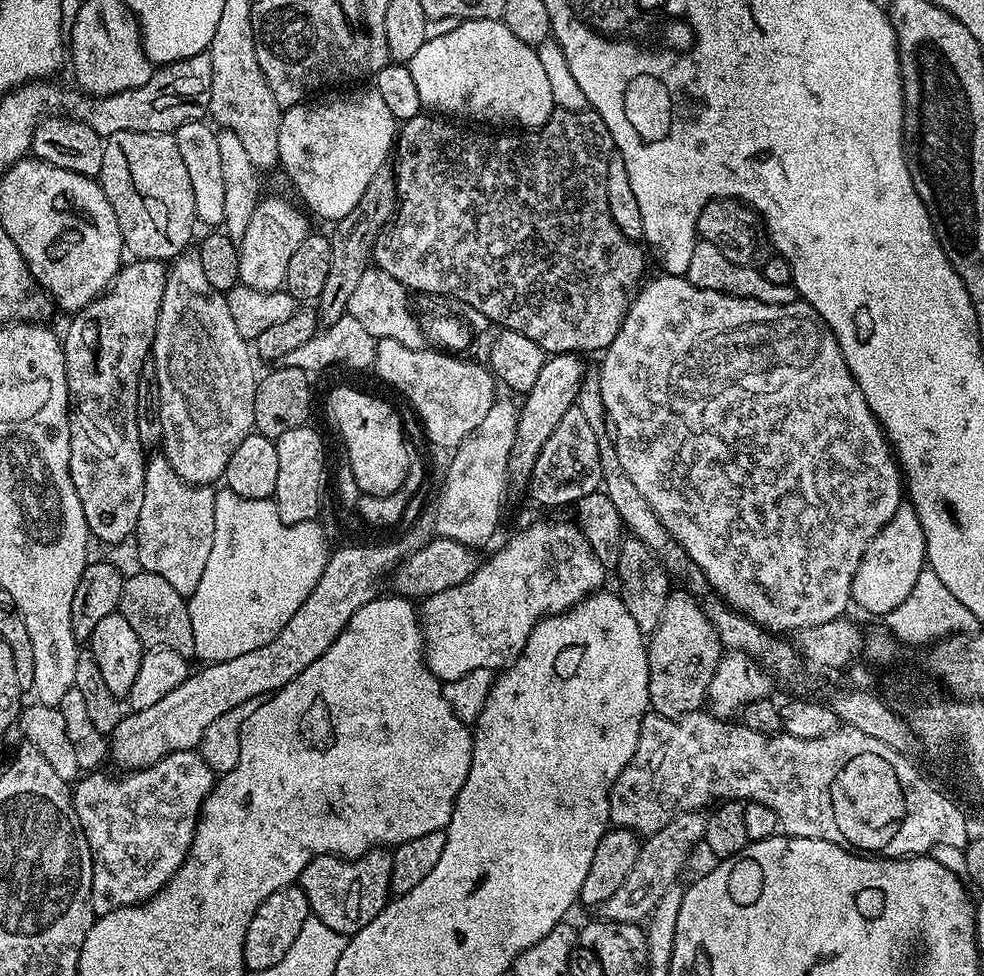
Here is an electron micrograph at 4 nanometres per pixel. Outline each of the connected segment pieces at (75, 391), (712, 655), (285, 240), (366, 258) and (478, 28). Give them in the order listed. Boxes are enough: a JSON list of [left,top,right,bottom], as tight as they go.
[[62,259,168,544],[647,591,722,718],[238,195,310,292],[314,166,396,329],[407,19,557,130]]

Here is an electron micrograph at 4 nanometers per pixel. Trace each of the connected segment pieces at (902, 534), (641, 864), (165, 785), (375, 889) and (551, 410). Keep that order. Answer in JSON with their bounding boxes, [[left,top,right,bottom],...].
[[852,506,926,618],[599,811,708,924],[72,750,214,916],[298,848,392,938],[508,354,586,485]]

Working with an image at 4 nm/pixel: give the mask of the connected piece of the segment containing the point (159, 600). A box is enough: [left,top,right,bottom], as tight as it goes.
[120,570,196,658]

